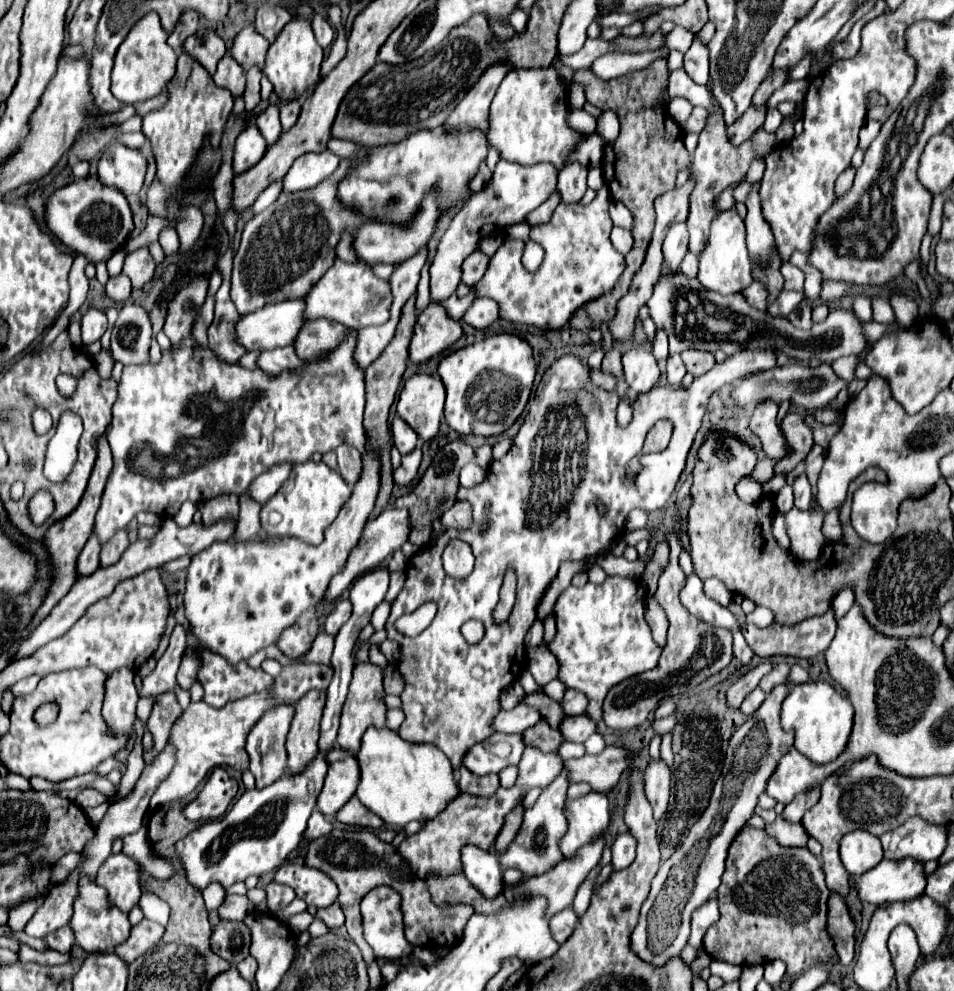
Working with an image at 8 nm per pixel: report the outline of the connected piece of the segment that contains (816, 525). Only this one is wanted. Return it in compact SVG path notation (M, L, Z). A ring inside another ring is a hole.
M820 508L816 512L790 510L786 514L786 528L788 528L788 536L792 540L790 550L800 560L814 561L820 556L820 552L826 544L824 534L820 530L822 516L824 516L824 512ZM788 518L790 518L790 522L788 522ZM802 520L806 520L806 522L802 522Z

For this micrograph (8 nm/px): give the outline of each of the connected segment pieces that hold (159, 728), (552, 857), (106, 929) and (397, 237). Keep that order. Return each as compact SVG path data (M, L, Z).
M166 692L166 694L160 694L160 696L154 698L152 714L150 714L150 720L148 720L148 730L154 734L154 746L152 746L152 750L142 754L146 766L152 764L152 760L164 750L164 746L168 742L168 736L170 736L172 722L180 714L182 714L182 708L180 708L180 704L178 704L174 694Z
M562 772L548 788L542 790L542 794L536 800L536 804L530 810L524 812L524 822L522 822L514 842L500 856L502 870L516 868L526 878L532 878L532 876L542 876L544 872L550 872L560 860L564 860L564 854L560 852L558 842L560 842L560 836L564 836L564 832L568 830L568 820L566 820L564 815L568 785L567 774Z
M86 874L80 876L78 882L78 898L74 902L74 914L68 922L68 926L74 932L76 942L86 950L86 952L104 952L110 948L116 948L118 944L122 944L128 936L130 936L130 922L128 922L128 914L120 912L120 908L116 908L110 900L108 900L108 892L106 888L98 886L94 880L90 880Z
M428 196L428 200L424 200L424 204L420 204L420 206L422 206L422 210L418 212L416 220L412 220L412 224L408 224L408 228L396 228L394 224L380 224L380 220L366 220L354 240L356 254L368 264L378 264L378 262L400 264L400 262L412 258L420 248L424 248L430 242L432 234L438 228L438 222L440 222L440 208L436 208L436 200L432 200L432 196Z

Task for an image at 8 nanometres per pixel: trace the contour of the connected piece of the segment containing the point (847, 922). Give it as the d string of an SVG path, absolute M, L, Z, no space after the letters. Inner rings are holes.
M830 892L828 898L828 934L836 944L840 964L848 966L854 958L854 920L836 892Z

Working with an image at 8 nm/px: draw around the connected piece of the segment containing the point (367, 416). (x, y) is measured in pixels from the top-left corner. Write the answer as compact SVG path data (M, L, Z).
M412 296L404 308L402 308L402 316L400 322L396 326L396 334L390 340L390 344L384 348L384 352L364 370L366 372L366 410L364 410L364 428L368 432L368 436L372 440L376 440L376 444L380 446L380 456L382 456L382 478L380 478L380 494L376 500L376 508L372 512L370 518L378 516L378 512L384 510L384 506L388 504L390 492L392 492L392 464L390 464L390 434L388 434L388 410L390 404L396 398L396 390L398 384L402 380L402 374L406 370L408 364L408 346L410 346L410 338L414 332L414 324L416 324L416 310L414 310L414 300L416 296Z

